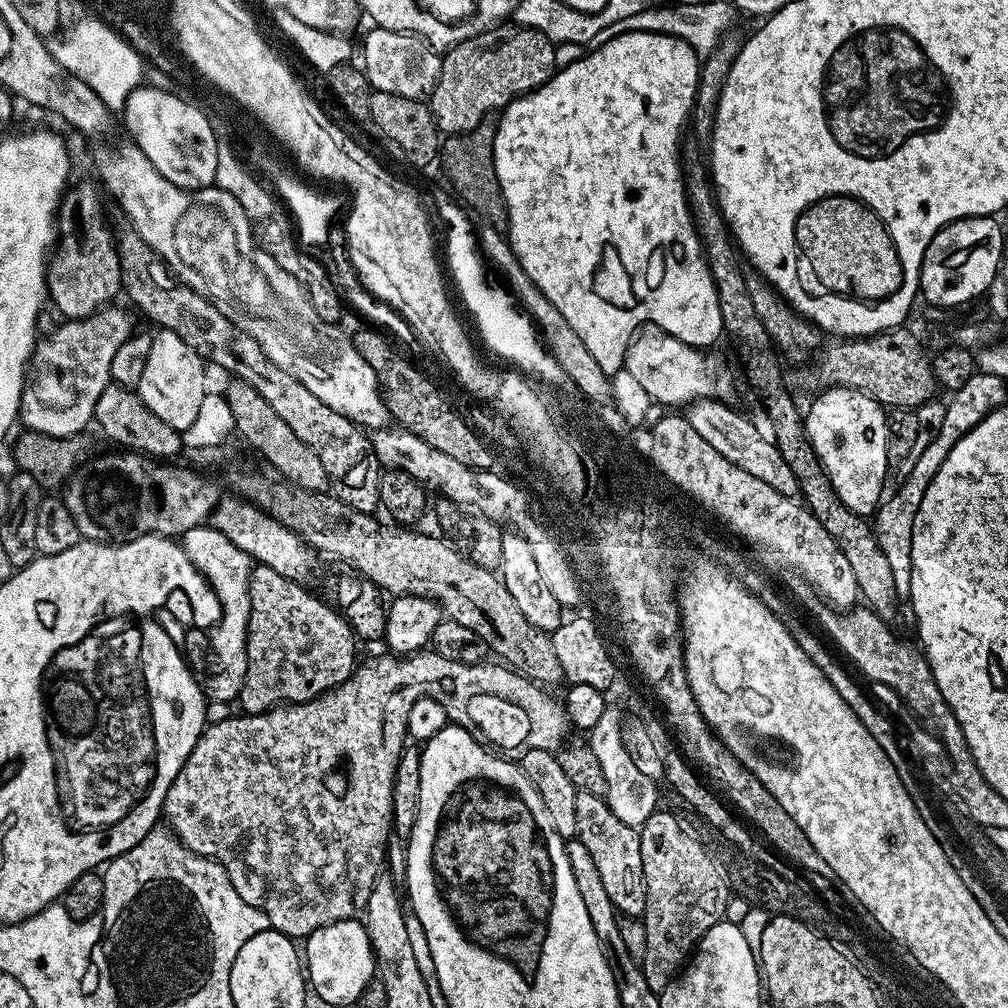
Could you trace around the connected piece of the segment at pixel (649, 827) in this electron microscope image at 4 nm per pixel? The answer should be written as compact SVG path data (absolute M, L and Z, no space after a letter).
M657 810L646 818L638 831L642 846L642 874L646 882L646 906L642 917L646 950L642 967L646 986L659 994L685 967L706 930L725 919L730 884L724 881L707 850L680 825L674 813Z

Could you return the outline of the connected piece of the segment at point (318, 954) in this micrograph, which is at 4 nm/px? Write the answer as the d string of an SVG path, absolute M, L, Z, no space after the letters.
M359 919L339 920L314 930L302 944L306 980L324 1004L352 1004L359 1001L362 990L376 976L376 959L367 928Z

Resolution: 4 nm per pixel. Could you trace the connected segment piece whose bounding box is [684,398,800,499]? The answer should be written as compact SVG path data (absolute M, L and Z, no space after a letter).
M699 398L691 401L686 408L684 417L694 430L726 461L734 463L740 470L759 478L772 490L778 491L783 497L797 499L800 493L799 480L785 462L775 441L772 441L748 418L732 410L725 401L715 398Z

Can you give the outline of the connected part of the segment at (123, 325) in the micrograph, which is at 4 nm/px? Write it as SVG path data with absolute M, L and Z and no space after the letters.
M105 306L85 320L63 321L64 325L49 340L41 339L32 353L31 366L26 373L24 393L20 395L19 423L27 431L41 432L51 436L74 436L85 431L84 427L93 423L96 414L96 403L102 398L102 390L106 390L111 381L110 362L114 362L114 354L122 342L133 335L132 316L116 306Z

